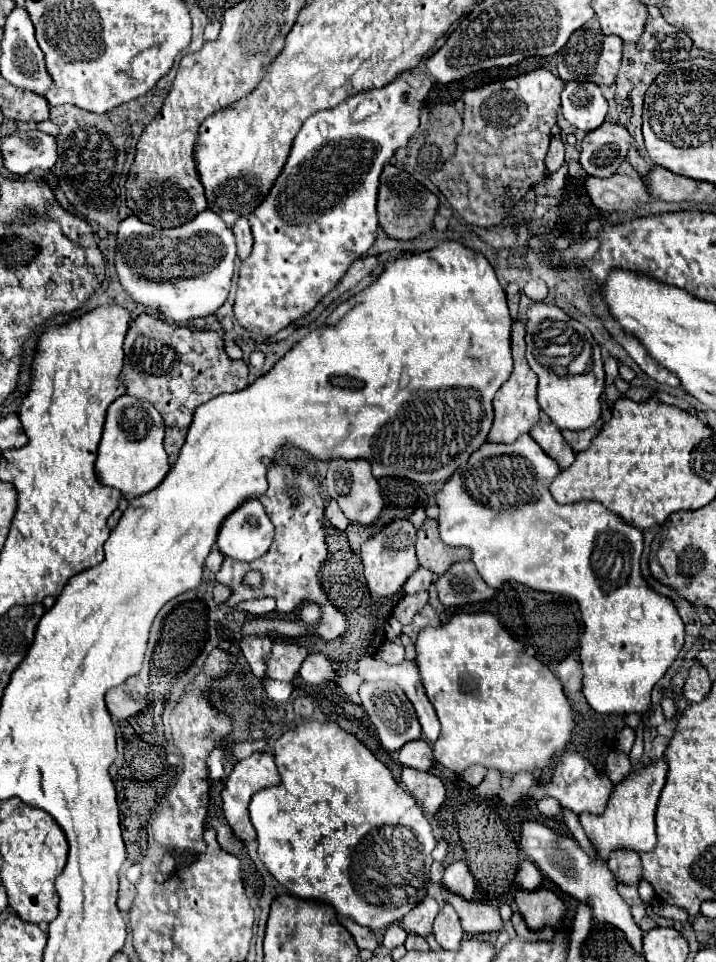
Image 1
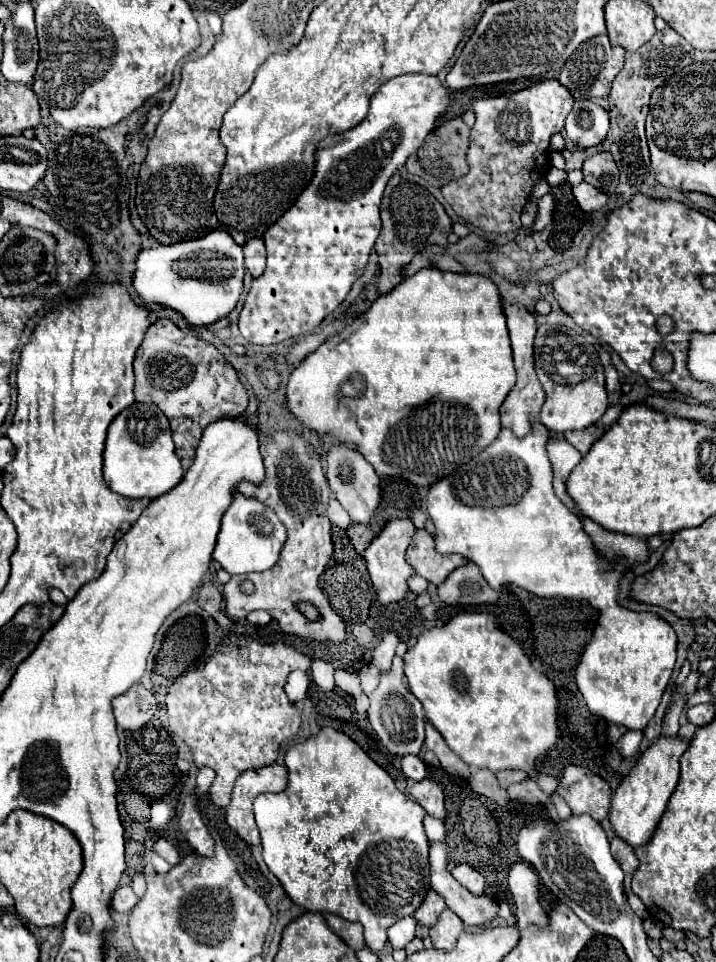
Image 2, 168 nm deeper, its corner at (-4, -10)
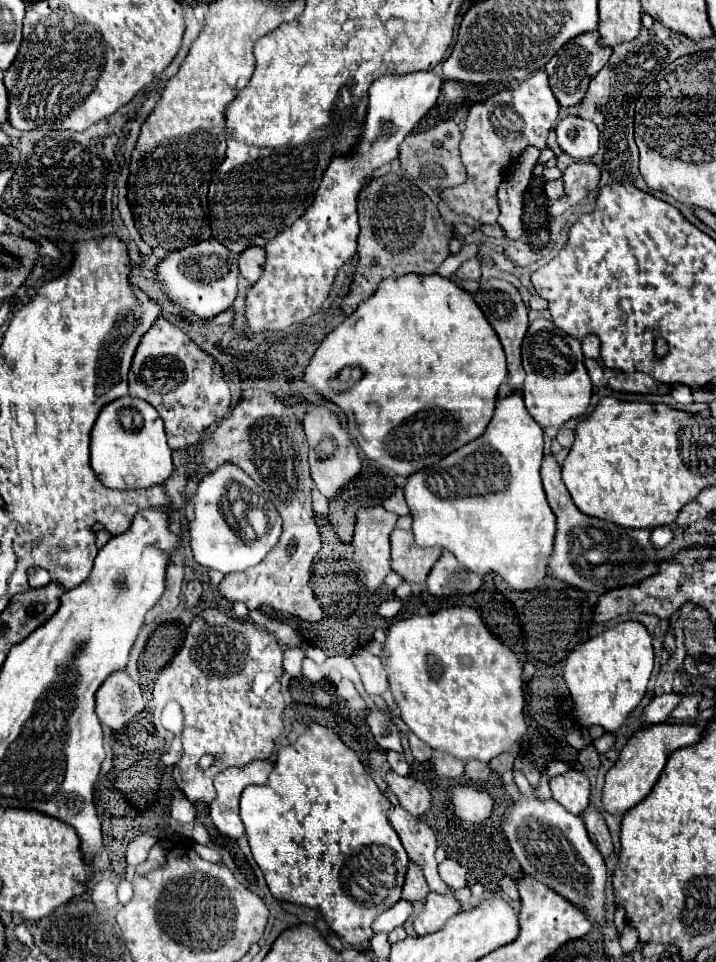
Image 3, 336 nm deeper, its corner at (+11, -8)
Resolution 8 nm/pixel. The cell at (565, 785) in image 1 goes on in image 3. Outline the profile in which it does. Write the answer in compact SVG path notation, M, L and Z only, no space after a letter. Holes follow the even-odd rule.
M579 770L551 778L553 798L571 814L581 814L589 804L589 778Z

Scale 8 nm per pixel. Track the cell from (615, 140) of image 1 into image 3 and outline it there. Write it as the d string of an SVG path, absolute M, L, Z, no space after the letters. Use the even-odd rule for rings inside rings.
M581 162L581 164L571 164L563 172L565 180L565 196L553 202L553 212L547 212L549 218L563 214L567 208L583 200L589 192L593 192L599 184L599 170L593 164Z

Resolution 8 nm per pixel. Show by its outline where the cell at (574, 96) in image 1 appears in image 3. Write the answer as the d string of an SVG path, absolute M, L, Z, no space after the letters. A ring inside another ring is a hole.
M565 116L559 120L555 134L561 150L577 160L587 160L599 150L599 130L589 120Z

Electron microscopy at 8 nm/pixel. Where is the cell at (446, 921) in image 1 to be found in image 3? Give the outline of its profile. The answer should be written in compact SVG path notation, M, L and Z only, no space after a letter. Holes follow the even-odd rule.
M429 892L427 902L423 906L423 912L415 918L413 926L415 926L415 930L417 930L419 936L433 934L433 932L441 930L445 926L447 918L451 918L461 908L463 908L461 902L457 898L453 898L453 894Z

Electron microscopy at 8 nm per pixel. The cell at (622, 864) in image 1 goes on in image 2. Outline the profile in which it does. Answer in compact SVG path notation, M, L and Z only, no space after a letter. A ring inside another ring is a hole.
M612 838L610 846L612 846L612 856L616 858L616 862L624 870L624 874L634 874L640 866L640 862L634 854L634 848L630 844L626 844L624 840L620 840L620 838Z

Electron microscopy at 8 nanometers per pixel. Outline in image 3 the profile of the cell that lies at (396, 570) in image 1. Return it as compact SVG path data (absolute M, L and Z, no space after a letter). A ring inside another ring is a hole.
M373 506L373 508L363 508L357 510L355 516L355 536L353 536L353 560L357 564L357 578L367 586L368 590L381 590L386 576L391 572L391 558L389 558L389 534L395 528L397 514L387 512L383 506Z

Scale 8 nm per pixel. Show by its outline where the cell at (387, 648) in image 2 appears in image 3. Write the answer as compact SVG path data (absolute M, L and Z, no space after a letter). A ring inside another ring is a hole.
M359 650L357 654L353 654L351 660L361 674L365 690L369 694L381 696L387 690L387 674L385 674L385 668L381 666L381 660L367 650Z

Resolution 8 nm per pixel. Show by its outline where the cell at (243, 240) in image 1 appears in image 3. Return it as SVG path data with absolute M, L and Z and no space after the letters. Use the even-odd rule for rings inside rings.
M249 248L249 250L245 250L245 254L239 256L239 270L251 284L255 284L261 278L263 268L265 268L265 250L263 248Z

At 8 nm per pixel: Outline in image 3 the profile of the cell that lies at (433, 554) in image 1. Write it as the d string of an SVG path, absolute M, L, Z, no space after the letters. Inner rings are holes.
M395 528L391 532L391 568L405 582L415 582L415 584L425 582L431 566L439 556L441 556L439 548L417 546L409 530Z

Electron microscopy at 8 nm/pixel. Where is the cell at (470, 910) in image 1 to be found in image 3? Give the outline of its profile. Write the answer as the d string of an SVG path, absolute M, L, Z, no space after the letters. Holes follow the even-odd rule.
M393 806L389 812L387 812L387 818L393 826L393 830L397 832L399 840L403 842L403 848L407 850L409 858L413 862L417 862L423 872L425 872L425 880L429 884L429 888L433 892L441 892L441 894L447 894L447 892L453 892L455 898L459 898L463 904L469 902L471 898L471 890L465 886L463 890L449 890L441 878L439 878L439 872L437 872L437 862L433 858L435 850L437 850L437 840L435 840L435 834L433 830L419 818L411 816L409 812L405 811L401 806Z

